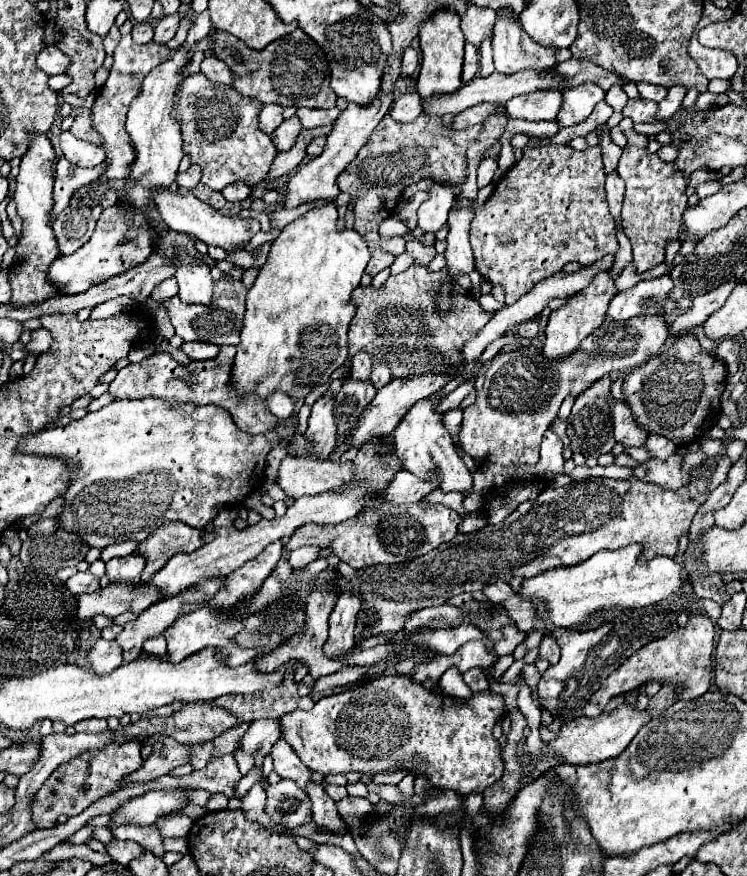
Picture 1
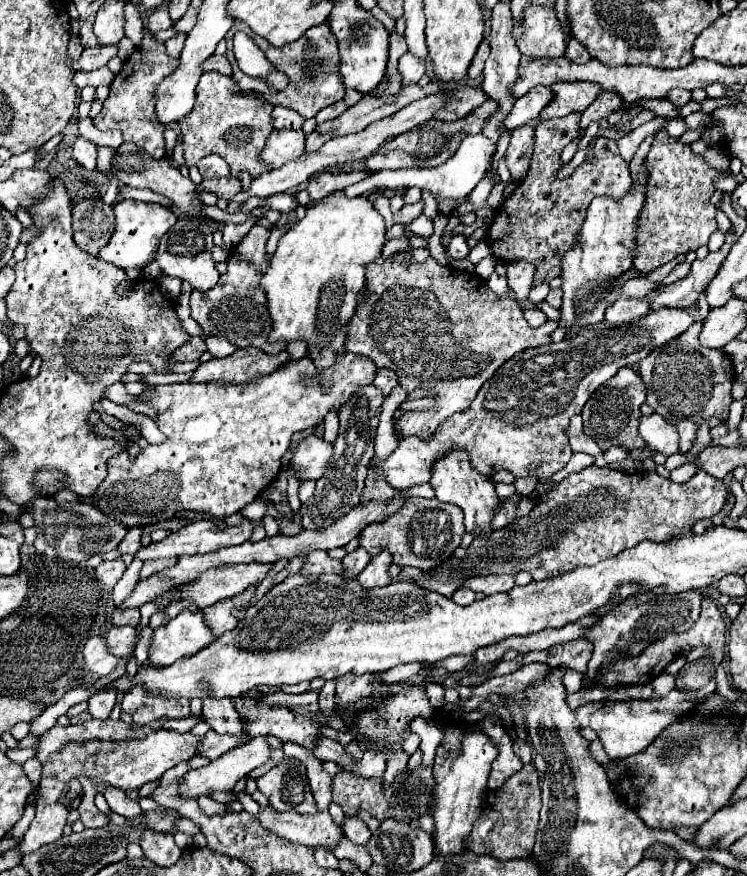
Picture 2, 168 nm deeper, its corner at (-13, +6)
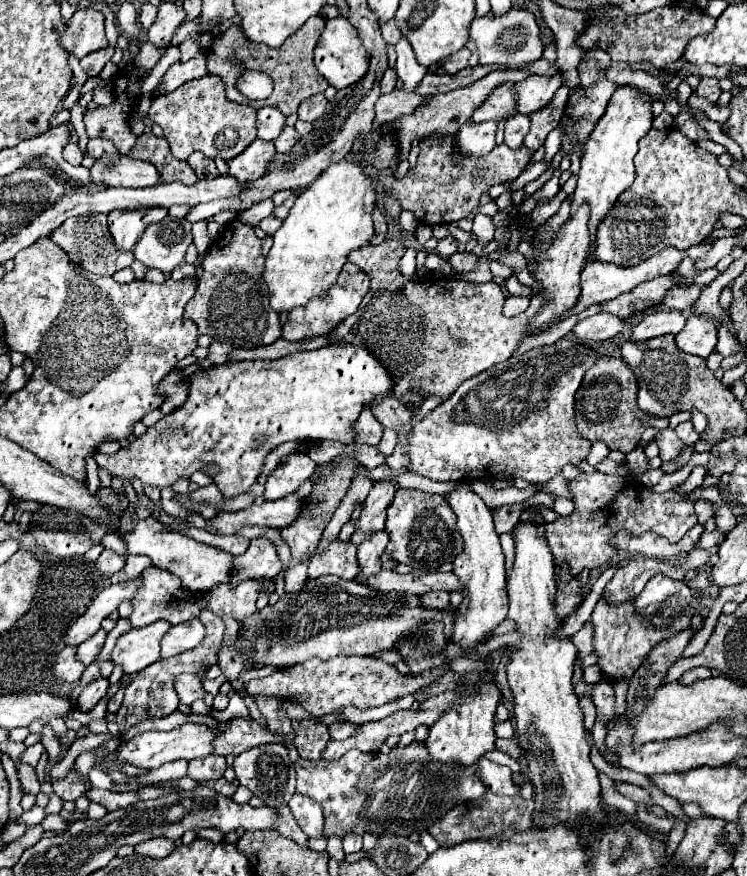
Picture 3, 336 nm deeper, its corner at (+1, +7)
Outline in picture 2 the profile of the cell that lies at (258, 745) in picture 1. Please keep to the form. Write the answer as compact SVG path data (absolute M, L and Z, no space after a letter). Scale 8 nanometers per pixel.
M255 737L247 741L247 745L241 745L239 749L231 749L223 757L211 761L207 767L185 773L179 783L179 795L183 799L191 799L191 797L197 799L199 795L211 795L215 791L231 791L241 777L249 775L249 771L253 771L255 767L265 765L269 759L271 759L271 745L267 743L267 737Z

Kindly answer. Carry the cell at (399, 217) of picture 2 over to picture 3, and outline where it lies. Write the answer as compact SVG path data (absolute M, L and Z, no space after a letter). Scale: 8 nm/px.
M375 208L373 212L373 220L375 220L375 238L371 240L371 244L383 244L387 238L387 218L383 216L381 208Z

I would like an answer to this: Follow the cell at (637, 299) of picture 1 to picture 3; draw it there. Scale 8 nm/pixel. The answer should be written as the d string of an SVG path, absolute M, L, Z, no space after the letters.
M599 312L595 316L589 316L585 320L581 320L571 332L573 336L577 336L579 340L585 342L603 342L613 338L615 334L619 334L623 330L623 320L617 316L611 316L607 312Z

